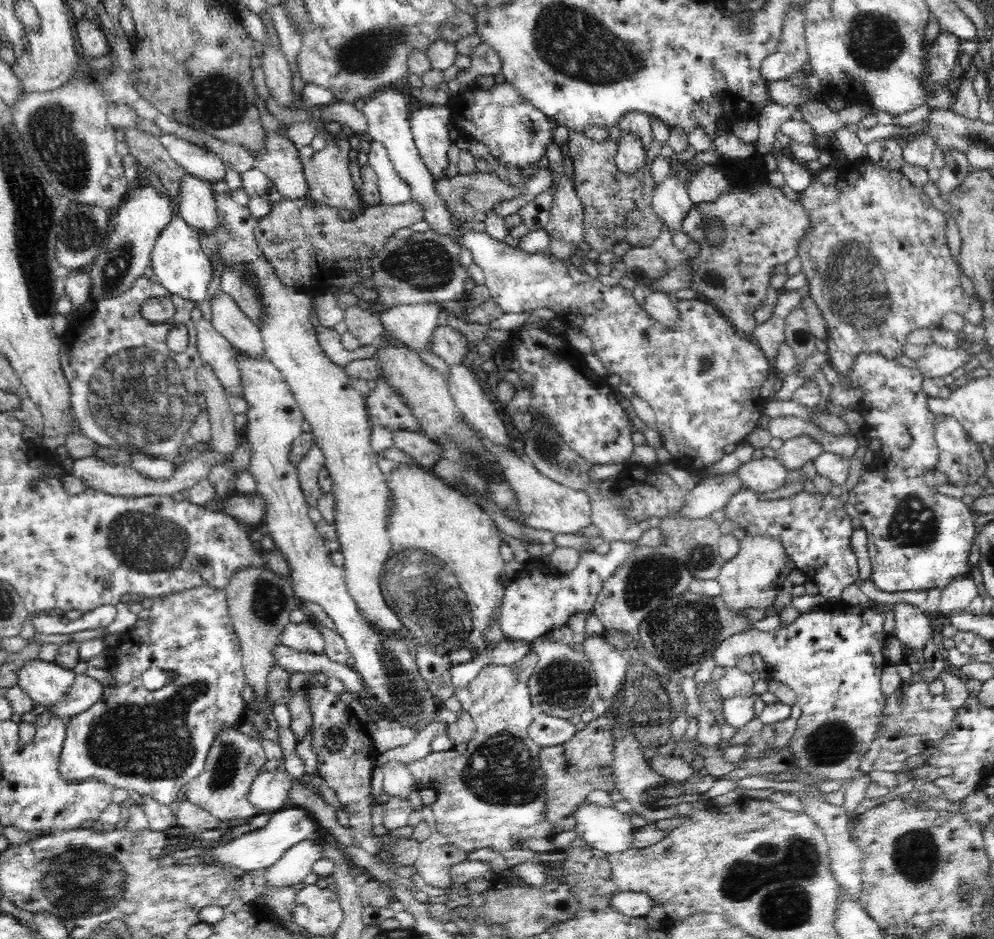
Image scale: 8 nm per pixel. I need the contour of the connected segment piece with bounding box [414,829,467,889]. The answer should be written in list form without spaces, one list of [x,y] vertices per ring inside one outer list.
[[[438,829],[431,832],[427,840],[420,842],[420,856],[414,867],[428,885],[446,889],[453,885],[449,870],[465,862],[467,854],[452,846]]]

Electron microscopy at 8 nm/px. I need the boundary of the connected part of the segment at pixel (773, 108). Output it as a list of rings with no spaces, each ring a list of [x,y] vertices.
[[[771,98],[761,106],[757,116],[757,124],[759,126],[758,140],[755,142],[756,155],[765,156],[770,152],[772,146],[777,145],[775,134],[780,130],[780,125],[791,118],[794,110],[798,110],[800,106],[784,106]]]

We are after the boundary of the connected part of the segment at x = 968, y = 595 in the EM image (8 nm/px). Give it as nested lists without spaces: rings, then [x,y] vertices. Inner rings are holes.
[[[972,576],[959,578],[941,590],[941,599],[937,610],[942,612],[945,618],[952,615],[953,612],[968,611],[970,602],[977,595],[978,591]]]

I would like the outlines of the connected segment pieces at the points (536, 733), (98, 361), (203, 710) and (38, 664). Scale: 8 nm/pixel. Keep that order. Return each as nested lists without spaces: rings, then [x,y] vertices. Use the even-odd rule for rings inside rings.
[[[546,713],[532,719],[528,727],[529,737],[539,746],[558,746],[575,735],[576,727],[564,720]]]
[[[147,273],[138,278],[134,287],[126,294],[118,298],[100,299],[96,305],[96,310],[90,316],[78,314],[77,319],[69,323],[68,330],[60,337],[61,369],[69,383],[73,426],[77,428],[77,432],[94,440],[98,446],[136,450],[170,462],[179,455],[178,450],[183,439],[201,412],[197,402],[199,383],[196,374],[203,361],[197,350],[197,323],[190,317],[195,303],[180,295],[173,295],[157,282],[154,274]],[[152,297],[170,298],[175,304],[174,316],[168,322],[154,324],[142,316],[142,304]],[[178,323],[186,324],[189,329],[189,344],[184,352],[170,351],[166,345],[168,333]]]
[[[202,586],[196,590],[188,590],[179,592],[174,595],[164,595],[162,598],[153,599],[150,610],[150,624],[144,626],[134,626],[128,631],[124,631],[119,636],[116,643],[116,652],[112,652],[112,656],[108,656],[107,662],[103,662],[104,680],[100,680],[100,686],[106,688],[106,692],[101,692],[100,700],[97,700],[88,710],[80,714],[72,716],[66,721],[65,739],[63,748],[61,749],[60,760],[57,765],[57,776],[68,783],[82,783],[84,781],[94,779],[116,788],[124,788],[129,792],[138,792],[138,794],[146,794],[154,800],[158,800],[160,804],[170,805],[171,802],[177,800],[180,788],[192,779],[195,779],[203,771],[206,763],[208,751],[211,744],[220,736],[227,734],[228,731],[239,729],[245,722],[244,716],[248,716],[248,696],[244,696],[244,688],[248,688],[247,676],[243,671],[243,652],[239,636],[236,634],[231,617],[228,610],[228,599],[226,599],[226,591],[214,587]],[[148,668],[160,668],[167,674],[165,685],[158,690],[149,690],[142,683],[142,672],[146,672]]]
[[[30,660],[18,670],[17,686],[24,690],[36,704],[54,706],[64,696],[76,678],[73,669],[66,669],[55,662]]]

